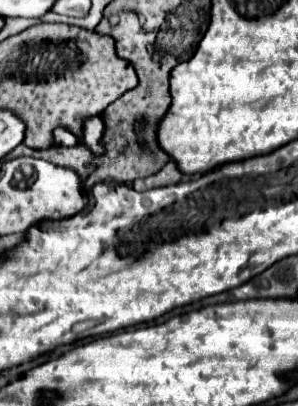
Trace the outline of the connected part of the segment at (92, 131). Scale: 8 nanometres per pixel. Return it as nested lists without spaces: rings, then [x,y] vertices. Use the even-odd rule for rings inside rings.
[[[100,117],[86,119],[86,125],[84,125],[84,143],[86,143],[86,147],[90,147],[90,151],[94,155],[102,155],[104,153],[104,145],[100,143],[102,135],[104,135],[104,121]]]

